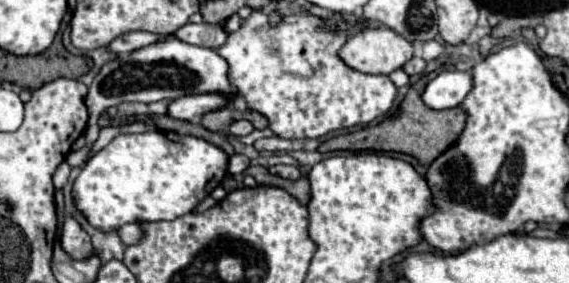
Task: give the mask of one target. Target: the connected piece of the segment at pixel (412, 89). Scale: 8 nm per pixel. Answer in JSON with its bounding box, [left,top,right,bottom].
[319,80,467,166]

